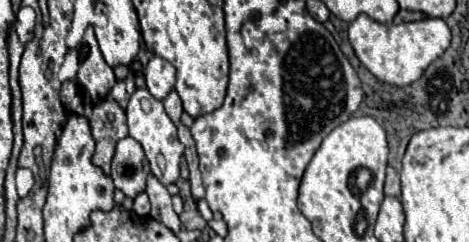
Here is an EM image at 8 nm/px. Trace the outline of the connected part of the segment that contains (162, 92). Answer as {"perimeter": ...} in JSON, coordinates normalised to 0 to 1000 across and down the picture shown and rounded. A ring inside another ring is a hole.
{"perimeter":[[[324,236],[307,293],[316,376],[345,417],[371,368],[371,335],[375,335],[371,310],[375,310],[375,285],[358,252],[350,252],[345,236]]]}

